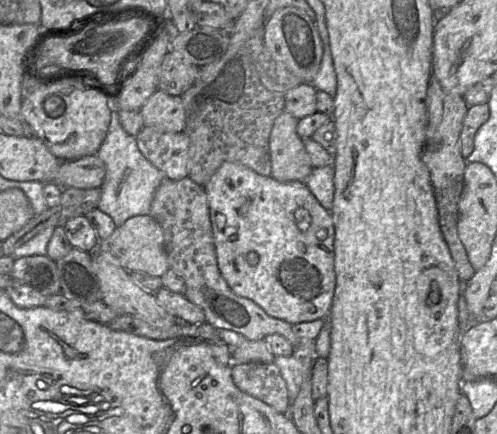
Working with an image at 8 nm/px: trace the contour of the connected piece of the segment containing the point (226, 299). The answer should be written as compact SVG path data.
M189 177L181 180L165 178L154 194L149 215L160 224L164 232L165 251L169 269L184 279L186 284L184 296L202 308L207 323L215 329L227 329L240 333L246 340L257 341L264 339L269 334L278 334L283 336L294 347L303 345L303 342L293 332L290 323L269 316L252 300L235 294L221 275L217 264L209 205L204 187L196 184Z

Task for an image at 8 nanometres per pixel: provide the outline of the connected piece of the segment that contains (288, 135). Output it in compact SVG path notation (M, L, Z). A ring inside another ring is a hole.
M283 110L270 133L271 177L280 182L304 182L313 169L302 138L296 132L297 122Z

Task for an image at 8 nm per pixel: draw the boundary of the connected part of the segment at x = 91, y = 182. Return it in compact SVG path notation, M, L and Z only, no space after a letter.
M95 154L73 161L61 161L55 183L62 188L100 188L106 174L104 162Z

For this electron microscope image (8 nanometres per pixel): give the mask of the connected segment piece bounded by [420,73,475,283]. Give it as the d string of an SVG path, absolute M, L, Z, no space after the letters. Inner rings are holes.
M431 73L428 81L427 122L425 136L420 149L420 159L426 166L435 197L438 222L442 236L448 246L461 283L466 283L475 273L467 253L457 234L458 203L463 189L466 160L460 152L460 133L468 106L463 96L447 93L438 79Z

